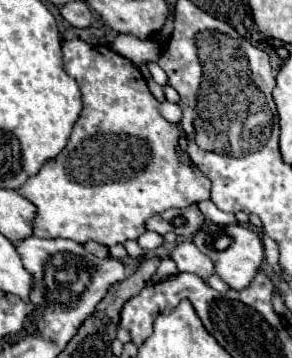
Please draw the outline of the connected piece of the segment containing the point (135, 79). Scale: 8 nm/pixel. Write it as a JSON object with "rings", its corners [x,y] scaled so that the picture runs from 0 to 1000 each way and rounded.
{"rings":[[[281,109],[219,115],[212,148],[219,198],[260,221],[281,254],[281,316],[205,433],[164,444],[144,472],[62,528],[75,550],[130,578],[116,617],[123,662],[226,662],[260,679],[315,668],[377,690],[479,662],[500,645],[500,617],[534,595],[719,556],[719,500],[671,461],[623,455],[603,439],[616,366],[548,321],[548,288],[514,260],[486,204],[445,165],[363,126],[322,131]]]}

